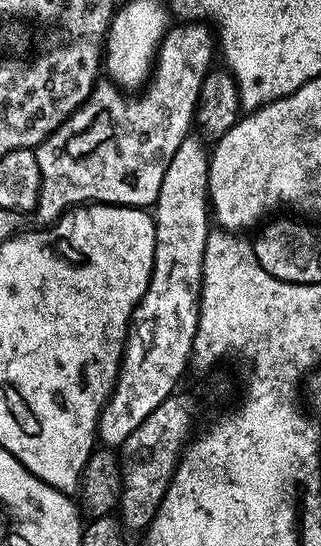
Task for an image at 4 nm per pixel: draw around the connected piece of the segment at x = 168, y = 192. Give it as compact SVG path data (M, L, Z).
M199 135L185 136L178 150L174 150L174 158L170 158L170 166L166 166L166 174L162 178L162 190L158 190L158 198L154 205L156 245L150 282L142 298L136 303L136 309L128 322L128 336L124 339L120 373L116 376L116 385L112 388L112 393L100 411L98 440L101 445L113 450L119 449L120 445L126 442L126 438L130 438L130 434L134 434L134 430L138 430L138 426L146 422L146 417L153 410L158 410L158 406L162 406L166 397L177 391L176 383L179 382L184 367L192 360L192 343L196 337L200 317L200 285L204 283L204 251L210 231L209 155L209 149Z

